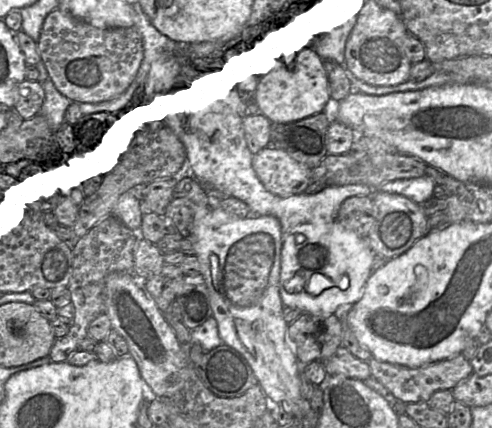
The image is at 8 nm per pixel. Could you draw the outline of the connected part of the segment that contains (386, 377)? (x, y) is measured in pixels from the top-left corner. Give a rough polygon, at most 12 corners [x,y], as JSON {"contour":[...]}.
{"contour":[[461,353],[417,368],[367,362],[401,403],[428,402],[473,372]]}

